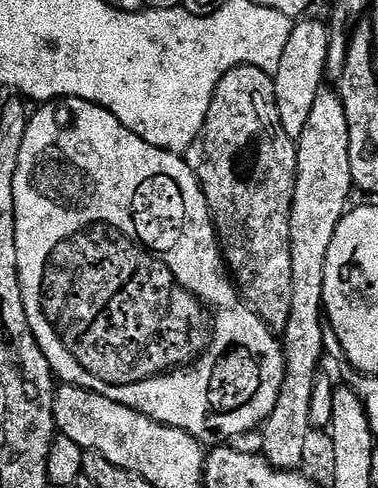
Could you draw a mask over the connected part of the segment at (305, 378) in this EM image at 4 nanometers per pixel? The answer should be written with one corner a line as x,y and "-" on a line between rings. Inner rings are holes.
324,87
316,95
316,103
312,103
312,111
308,114
308,123
296,139
296,144
298,174
290,212
292,307
288,311
286,328
280,333
286,370
276,407
272,407
260,429
263,435
261,456
277,469
291,471
297,470
301,466
298,464
306,457
306,440
312,434
312,387
320,375
318,364
324,360
328,342
322,307
324,263
328,259
328,247
332,247
332,235
336,235
340,219
348,212
350,193
354,189
348,159
348,119
344,115
342,98
333,88

